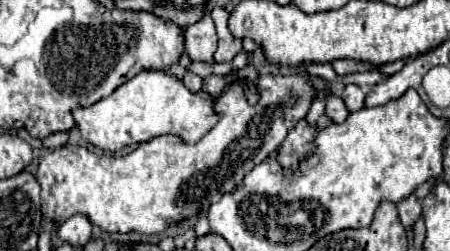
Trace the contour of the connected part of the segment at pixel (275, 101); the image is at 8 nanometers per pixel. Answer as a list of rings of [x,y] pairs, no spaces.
[[[260,75],[254,85],[260,93],[260,101],[256,105],[248,103],[240,81],[230,85],[230,89],[222,93],[214,103],[214,111],[218,111],[220,115],[218,123],[194,145],[178,141],[176,135],[162,135],[152,141],[140,143],[138,149],[122,157],[96,155],[90,149],[76,145],[62,145],[50,151],[40,159],[40,167],[36,173],[36,179],[42,187],[42,213],[60,223],[76,213],[84,213],[104,231],[138,231],[150,235],[162,233],[168,225],[178,223],[186,217],[208,211],[212,201],[218,201],[222,193],[232,191],[254,165],[258,165],[278,149],[284,137],[292,131],[292,125],[306,117],[314,99],[328,99],[332,95],[330,87],[316,89],[314,83],[304,75]]]

